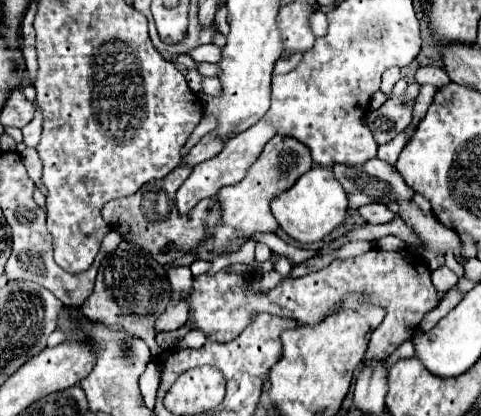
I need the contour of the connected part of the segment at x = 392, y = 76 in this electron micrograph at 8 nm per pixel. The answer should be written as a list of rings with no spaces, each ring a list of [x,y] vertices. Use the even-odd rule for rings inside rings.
[[[393,67],[393,69],[387,69],[385,73],[383,73],[383,83],[381,83],[381,91],[387,95],[387,93],[391,93],[391,87],[397,83],[401,79],[401,75],[399,75],[399,67]]]

